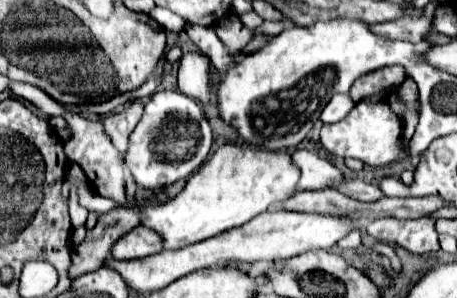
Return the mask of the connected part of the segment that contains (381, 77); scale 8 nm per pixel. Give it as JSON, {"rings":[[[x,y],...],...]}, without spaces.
{"rings":[[[397,65],[393,67],[385,67],[385,69],[377,69],[373,73],[367,73],[365,77],[359,77],[353,87],[351,87],[351,97],[353,101],[361,101],[363,97],[371,97],[383,89],[391,89],[397,87],[405,81],[405,71]]]}

